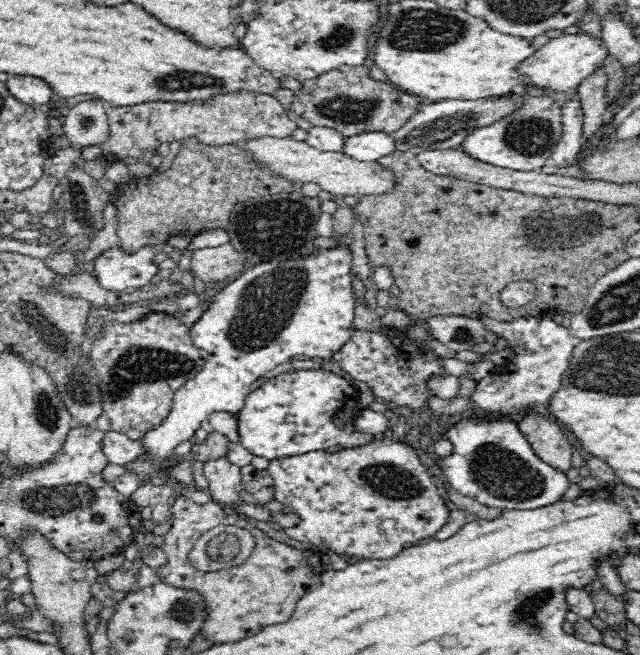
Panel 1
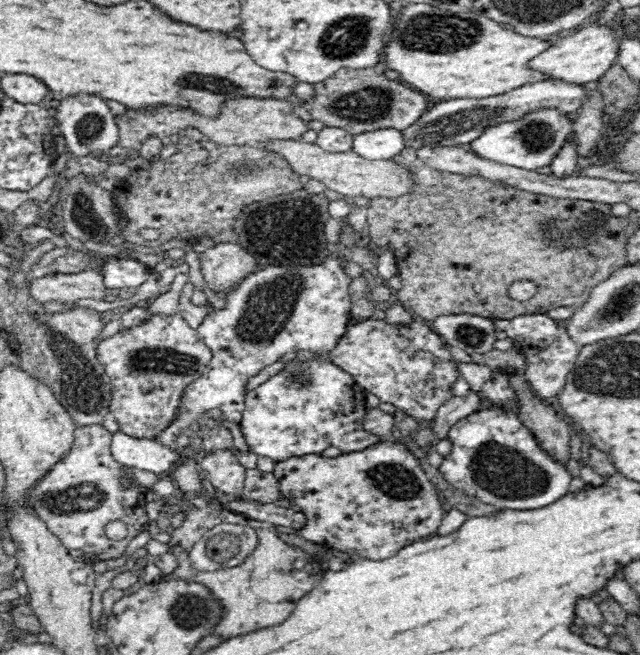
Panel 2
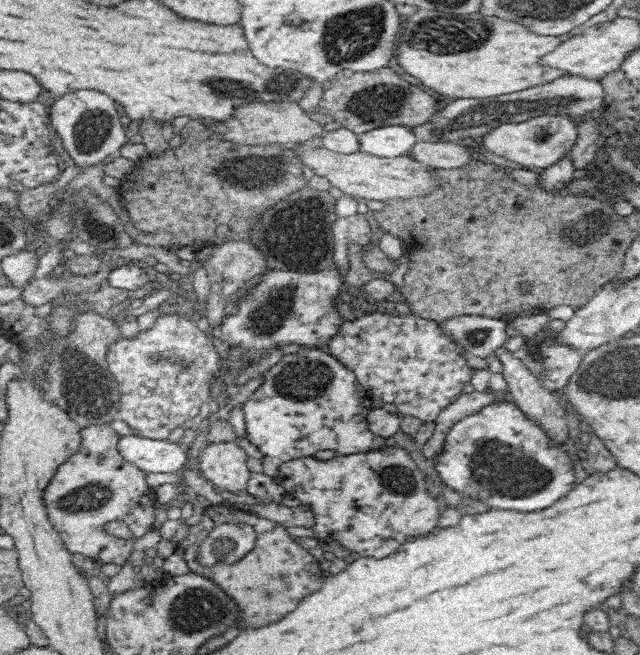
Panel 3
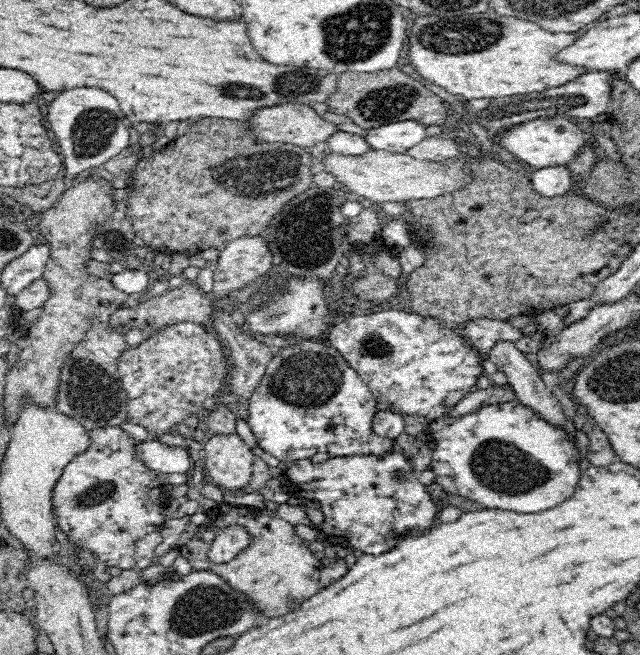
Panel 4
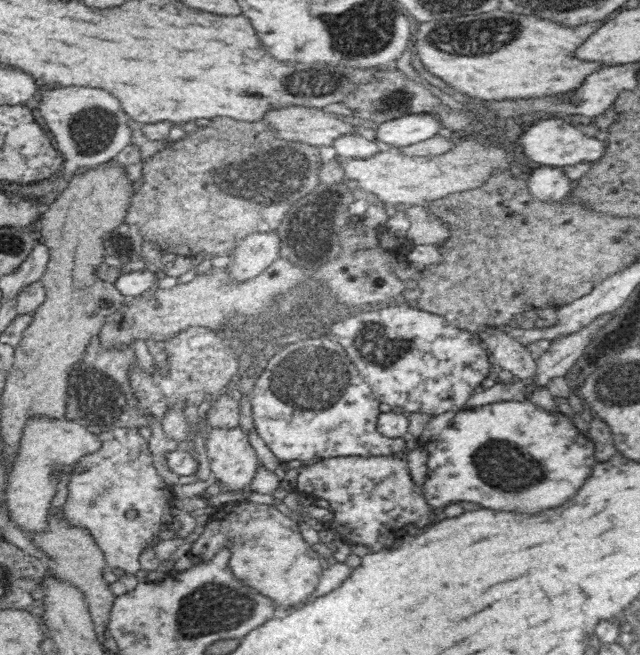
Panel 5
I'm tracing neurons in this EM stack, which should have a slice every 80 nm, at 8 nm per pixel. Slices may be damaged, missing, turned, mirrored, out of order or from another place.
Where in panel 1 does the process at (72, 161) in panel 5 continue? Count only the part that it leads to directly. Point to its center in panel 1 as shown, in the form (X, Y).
(87, 125)

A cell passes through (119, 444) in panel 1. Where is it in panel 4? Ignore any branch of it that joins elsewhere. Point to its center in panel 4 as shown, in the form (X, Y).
(159, 457)

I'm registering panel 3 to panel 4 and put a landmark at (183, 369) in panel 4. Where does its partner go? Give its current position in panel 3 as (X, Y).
(183, 369)

